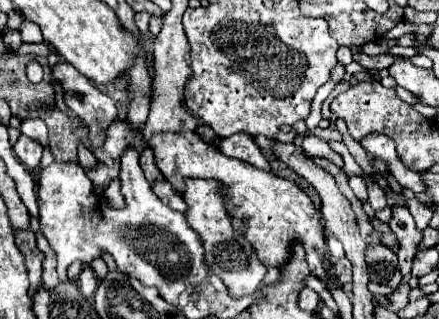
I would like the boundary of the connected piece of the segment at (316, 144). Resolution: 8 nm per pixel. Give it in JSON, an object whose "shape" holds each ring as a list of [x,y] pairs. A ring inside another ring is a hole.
{"shape":[[[315,135],[305,137],[301,147],[303,147],[305,153],[309,153],[311,157],[323,157],[323,159],[329,159],[331,163],[335,163],[337,167],[343,167],[343,159],[341,159],[341,155],[337,155],[337,153],[327,145],[327,141],[323,141],[323,139],[315,137]]]}

